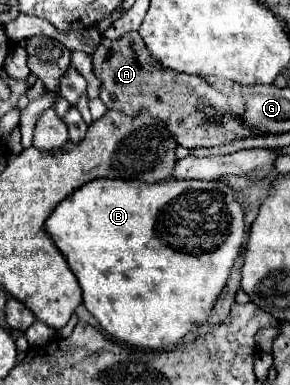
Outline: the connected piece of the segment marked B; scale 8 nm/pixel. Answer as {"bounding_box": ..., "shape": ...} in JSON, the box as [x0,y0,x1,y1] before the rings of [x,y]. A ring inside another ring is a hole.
{"bounding_box":[45,178,245,350],"shape":[[[97,178],[93,182],[83,184],[79,190],[75,190],[67,200],[63,200],[47,218],[45,226],[51,238],[55,240],[55,246],[61,250],[65,256],[67,264],[71,266],[71,272],[79,280],[79,286],[83,290],[83,304],[85,308],[99,320],[101,328],[113,336],[119,342],[131,344],[144,350],[171,350],[175,348],[189,332],[197,332],[207,318],[213,312],[215,302],[219,300],[231,268],[237,260],[237,256],[243,252],[243,240],[245,240],[245,224],[243,224],[245,208],[239,202],[239,194],[225,182],[213,180],[213,182],[203,182],[203,180],[165,180],[165,182],[139,182],[139,180],[111,180],[111,178]]]}

